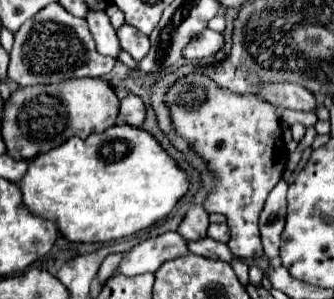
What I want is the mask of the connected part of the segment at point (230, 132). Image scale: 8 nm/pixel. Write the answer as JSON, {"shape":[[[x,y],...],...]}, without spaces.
{"shape":[[[191,73],[177,79],[165,93],[173,129],[207,163],[215,185],[203,207],[207,213],[223,213],[231,231],[229,249],[235,257],[253,261],[263,255],[259,239],[259,213],[269,191],[281,179],[287,165],[281,121],[273,105],[255,95],[237,95],[221,89],[209,75]]]}

